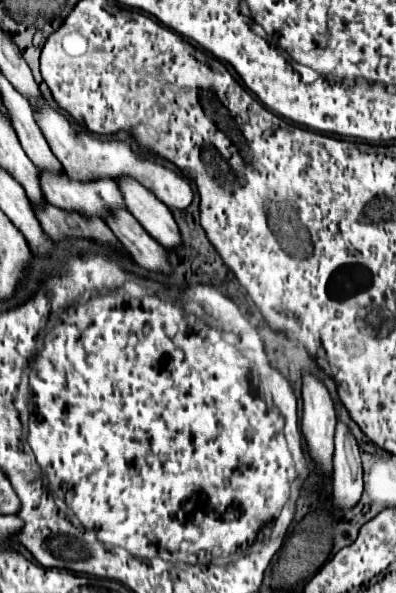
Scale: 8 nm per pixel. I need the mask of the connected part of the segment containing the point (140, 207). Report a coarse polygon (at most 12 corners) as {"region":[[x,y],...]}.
{"region":[[131,176],[117,178],[127,210],[161,246],[181,244],[171,210]]}

